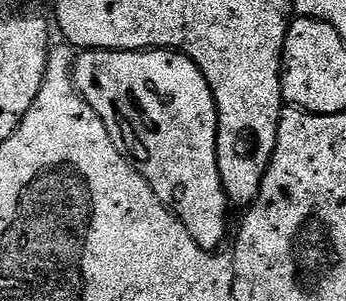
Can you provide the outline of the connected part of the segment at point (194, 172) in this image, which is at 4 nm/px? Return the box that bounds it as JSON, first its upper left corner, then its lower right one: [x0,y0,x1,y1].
[75,48,227,253]

